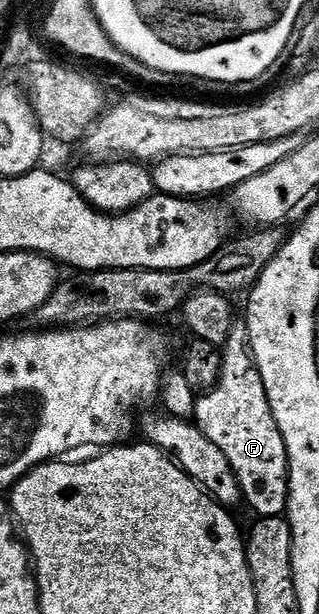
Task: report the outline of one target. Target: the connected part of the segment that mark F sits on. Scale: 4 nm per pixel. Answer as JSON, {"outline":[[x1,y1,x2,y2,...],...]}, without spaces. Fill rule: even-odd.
{"outline":[[235,324,228,340,221,347,219,379,210,390,200,393,195,400,194,425,221,452,225,452,225,460,233,468,243,493,243,502,251,505,251,510,259,518,278,518,287,512,287,449,285,440,277,428,277,420,273,420,273,412,269,408,269,396,265,392,265,384,251,356,251,343,246,325]]}

